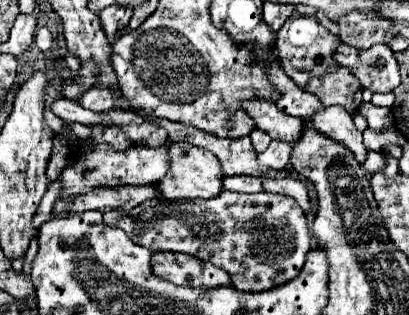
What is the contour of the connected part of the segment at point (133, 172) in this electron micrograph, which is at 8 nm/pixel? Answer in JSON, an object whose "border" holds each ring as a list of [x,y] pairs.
{"border":[[[92,123],[88,125],[92,129],[92,135],[84,141],[84,149],[76,151],[68,157],[66,167],[62,169],[58,181],[62,183],[62,193],[54,203],[52,217],[68,217],[70,203],[76,201],[76,197],[86,195],[98,187],[122,187],[122,185],[154,185],[164,179],[164,175],[170,169],[170,155],[168,155],[168,143],[146,147],[146,145],[130,145],[124,151],[114,151],[104,139],[104,125]]]}

